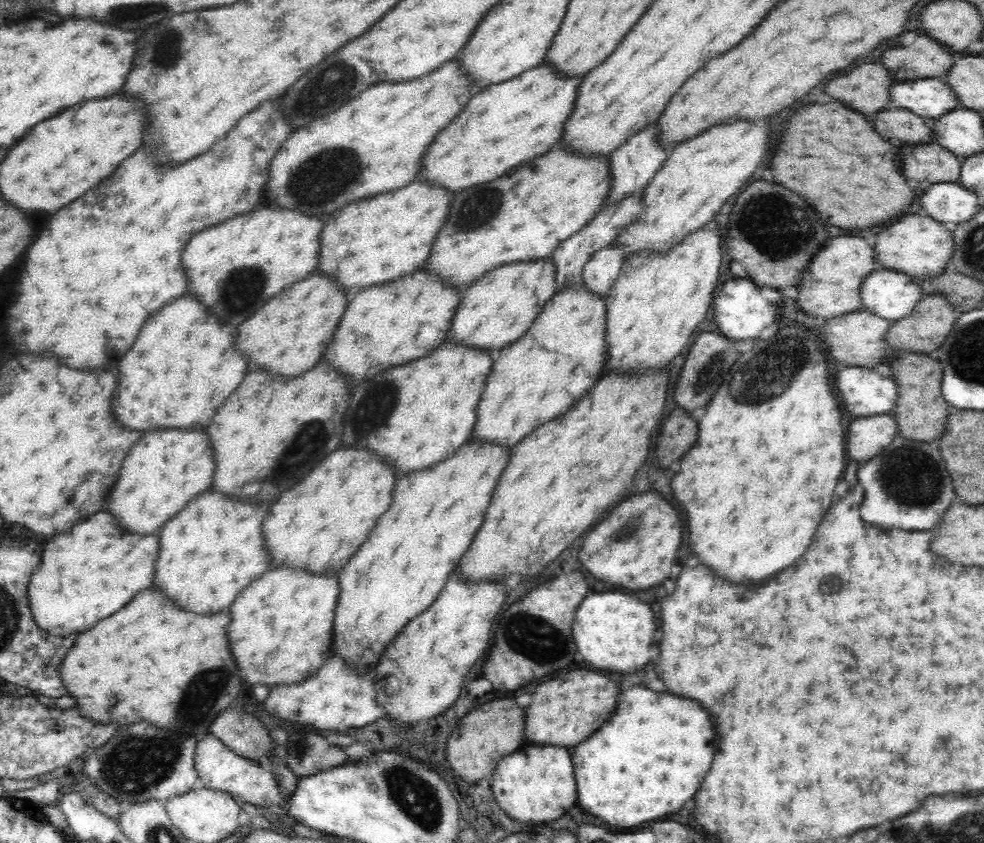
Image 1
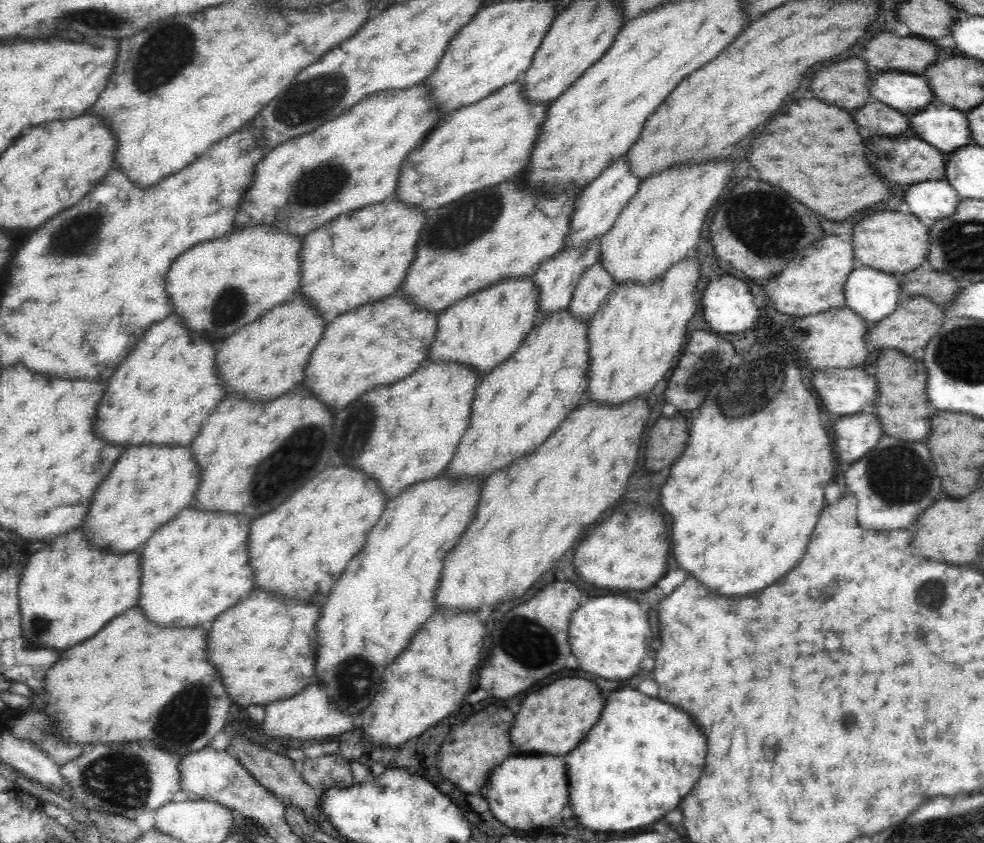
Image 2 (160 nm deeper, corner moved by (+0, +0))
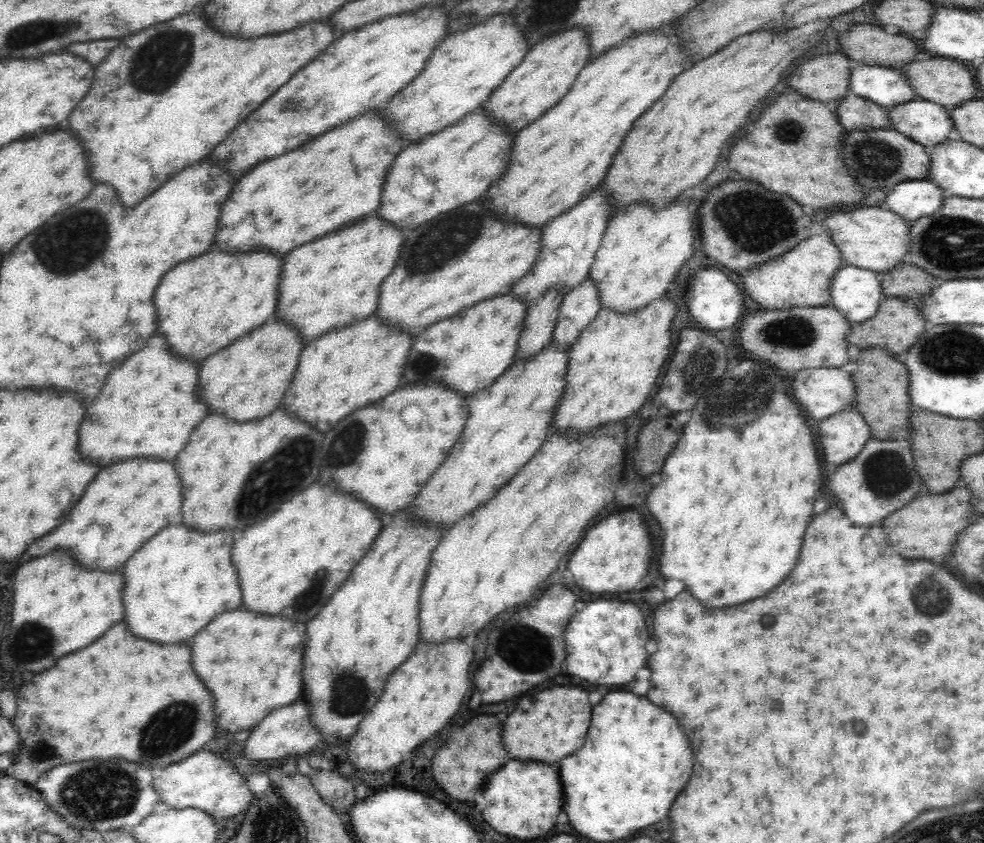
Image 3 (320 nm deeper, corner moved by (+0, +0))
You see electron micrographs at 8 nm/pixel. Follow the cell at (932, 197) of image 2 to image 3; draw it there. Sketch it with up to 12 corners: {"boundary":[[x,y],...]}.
{"boundary":[[930,180],[895,184],[888,209],[908,222],[930,216],[942,190]]}

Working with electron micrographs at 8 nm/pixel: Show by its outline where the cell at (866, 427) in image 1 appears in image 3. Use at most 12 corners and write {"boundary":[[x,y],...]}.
{"boundary":[[843,409],[815,422],[828,475],[870,439],[861,413]]}

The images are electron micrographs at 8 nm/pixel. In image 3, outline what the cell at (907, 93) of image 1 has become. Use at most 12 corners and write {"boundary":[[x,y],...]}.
{"boundary":[[851,68],[851,94],[891,109],[917,98],[902,72]]}

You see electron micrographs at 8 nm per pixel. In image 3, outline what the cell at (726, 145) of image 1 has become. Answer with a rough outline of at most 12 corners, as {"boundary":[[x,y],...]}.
{"boundary":[[686,200],[609,220],[587,277],[634,312],[692,256]]}

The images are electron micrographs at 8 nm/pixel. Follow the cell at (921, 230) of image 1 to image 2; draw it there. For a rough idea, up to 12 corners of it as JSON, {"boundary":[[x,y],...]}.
{"boundary":[[901,208],[862,218],[853,268],[925,266],[929,227]]}

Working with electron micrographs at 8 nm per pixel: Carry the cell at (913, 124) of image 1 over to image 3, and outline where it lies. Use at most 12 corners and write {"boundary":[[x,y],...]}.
{"boundary":[[850,94],[829,104],[852,130],[890,128],[887,108]]}

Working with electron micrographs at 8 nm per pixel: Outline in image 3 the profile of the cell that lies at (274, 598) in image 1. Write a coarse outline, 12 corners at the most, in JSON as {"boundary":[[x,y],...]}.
{"boundary":[[226,612],[190,641],[216,736],[300,701],[304,624]]}

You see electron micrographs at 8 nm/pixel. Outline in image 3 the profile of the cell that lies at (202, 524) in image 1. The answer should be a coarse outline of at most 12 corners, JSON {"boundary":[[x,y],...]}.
{"boundary":[[182,522],[124,565],[126,627],[188,642],[241,606],[232,532]]}

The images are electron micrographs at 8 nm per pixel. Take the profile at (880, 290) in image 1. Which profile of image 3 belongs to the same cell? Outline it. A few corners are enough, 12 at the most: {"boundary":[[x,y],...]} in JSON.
{"boundary":[[841,265],[827,306],[848,324],[874,316],[878,274]]}

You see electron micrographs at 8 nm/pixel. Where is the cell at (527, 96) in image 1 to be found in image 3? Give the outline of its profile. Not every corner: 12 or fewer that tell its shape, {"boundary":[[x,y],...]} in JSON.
{"boundary":[[480,110],[403,147],[375,214],[418,228],[504,174]]}

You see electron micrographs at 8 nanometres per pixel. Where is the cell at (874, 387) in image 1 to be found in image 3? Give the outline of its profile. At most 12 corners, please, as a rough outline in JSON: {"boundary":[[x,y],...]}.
{"boundary":[[848,368],[796,372],[792,395],[813,422],[851,409]]}

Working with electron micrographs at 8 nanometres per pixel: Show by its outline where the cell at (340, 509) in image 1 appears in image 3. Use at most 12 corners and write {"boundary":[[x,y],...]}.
{"boundary":[[314,482],[230,548],[248,611],[312,620],[384,528]]}

